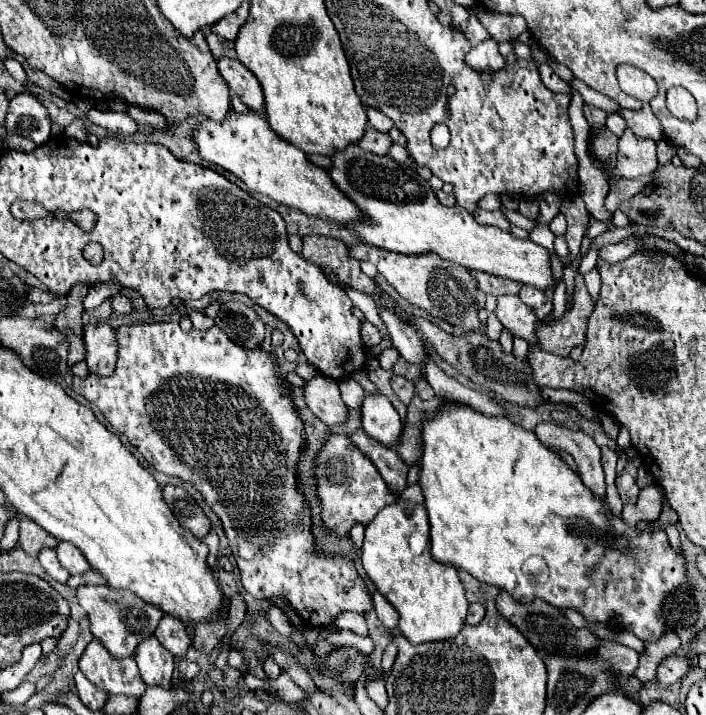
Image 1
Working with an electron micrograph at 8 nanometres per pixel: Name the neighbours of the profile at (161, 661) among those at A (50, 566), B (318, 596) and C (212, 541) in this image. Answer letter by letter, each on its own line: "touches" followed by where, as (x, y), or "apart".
A: apart
B: apart
C: apart

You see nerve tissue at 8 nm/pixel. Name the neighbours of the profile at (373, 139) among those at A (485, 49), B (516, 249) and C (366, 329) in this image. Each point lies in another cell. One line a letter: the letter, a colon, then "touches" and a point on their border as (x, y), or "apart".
A: apart
B: touches (369, 151)
C: apart

